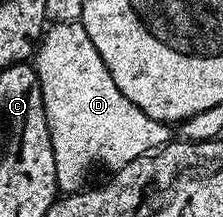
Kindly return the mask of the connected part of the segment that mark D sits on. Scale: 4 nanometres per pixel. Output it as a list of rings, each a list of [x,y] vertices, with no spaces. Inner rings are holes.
[[[81,21],[53,23],[43,33],[32,65],[38,73],[59,191],[83,189],[86,174],[82,170],[93,162],[117,168],[163,145],[164,138],[158,135],[164,130],[163,123],[140,112],[140,108],[116,88],[112,72],[108,72],[104,60],[100,60],[100,52],[96,52],[96,44],[88,40]]]

